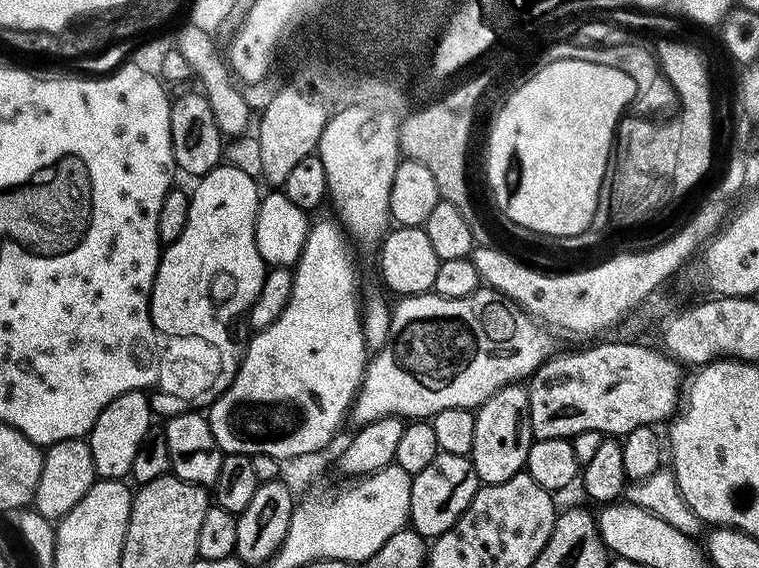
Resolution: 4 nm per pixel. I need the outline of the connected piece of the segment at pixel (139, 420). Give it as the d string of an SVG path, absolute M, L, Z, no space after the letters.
M147 391L127 392L118 394L102 414L94 422L90 435L87 437L90 454L94 454L96 475L102 480L124 480L134 466L134 454L142 446L142 442L153 431L154 413L152 402Z

